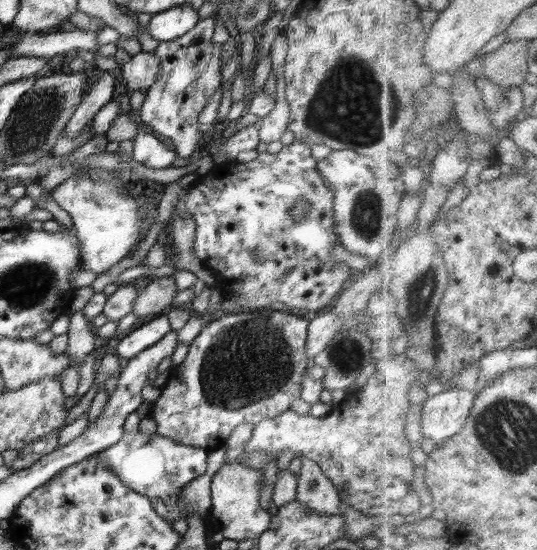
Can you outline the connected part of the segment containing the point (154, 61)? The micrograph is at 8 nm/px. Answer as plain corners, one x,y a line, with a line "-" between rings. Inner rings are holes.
139,52
121,65
120,74
128,90
145,92
160,73
160,58
154,52

